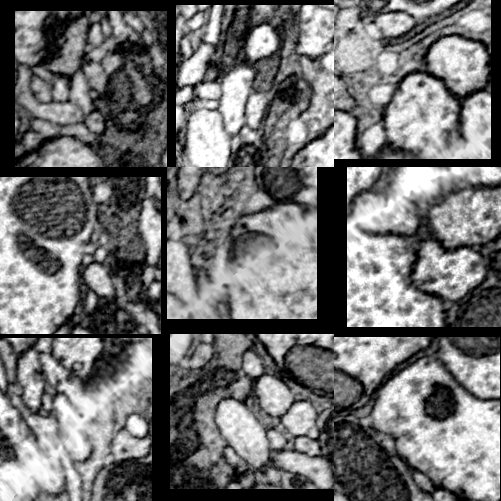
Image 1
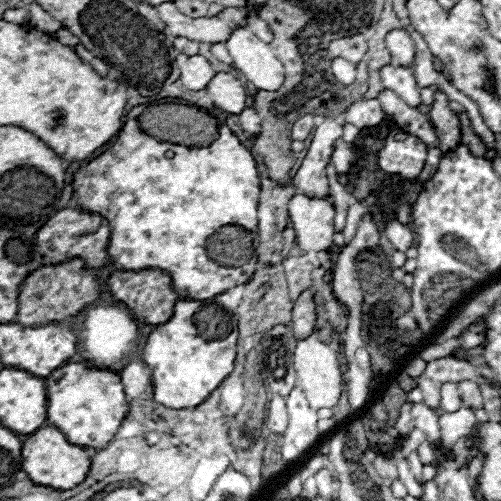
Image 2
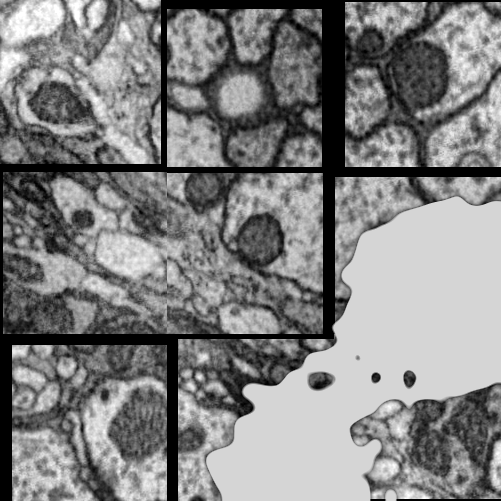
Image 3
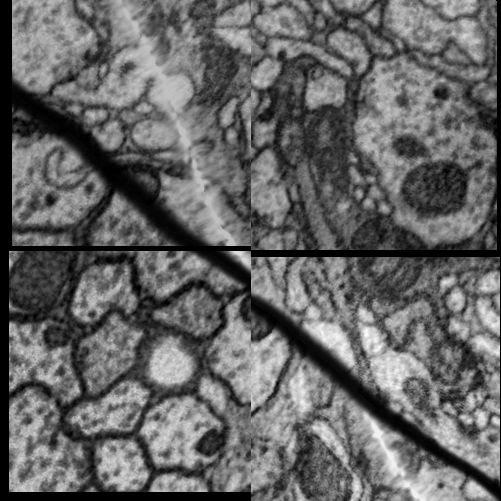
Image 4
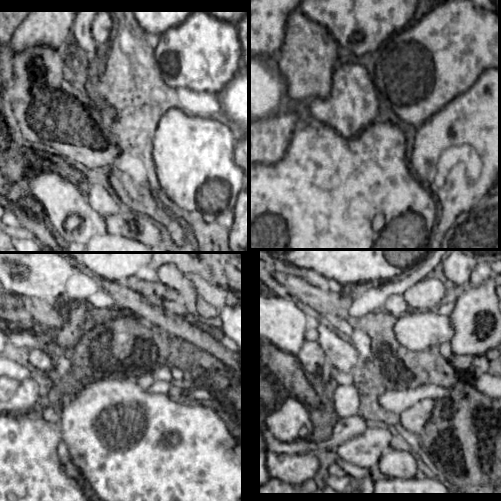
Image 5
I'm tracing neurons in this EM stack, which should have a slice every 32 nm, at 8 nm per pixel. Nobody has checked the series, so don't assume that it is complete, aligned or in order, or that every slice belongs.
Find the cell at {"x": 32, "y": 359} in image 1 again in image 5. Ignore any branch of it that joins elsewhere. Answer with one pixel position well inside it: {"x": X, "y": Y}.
{"x": 294, "y": 468}

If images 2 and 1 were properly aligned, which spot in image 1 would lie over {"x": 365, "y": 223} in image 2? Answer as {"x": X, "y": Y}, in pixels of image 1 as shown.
{"x": 129, "y": 290}

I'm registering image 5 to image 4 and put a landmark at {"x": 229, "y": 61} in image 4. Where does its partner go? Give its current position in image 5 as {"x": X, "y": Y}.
{"x": 391, "y": 378}

